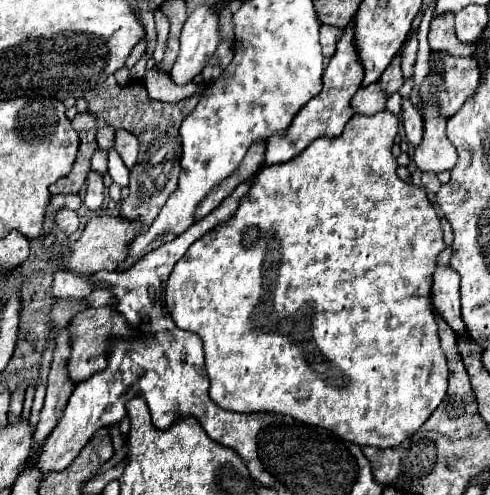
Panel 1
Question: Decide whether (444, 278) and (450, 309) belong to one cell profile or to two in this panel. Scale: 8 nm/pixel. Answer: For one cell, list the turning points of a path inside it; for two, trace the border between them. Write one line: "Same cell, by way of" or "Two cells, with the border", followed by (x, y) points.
Same cell, by way of (448, 298), (449, 308)

